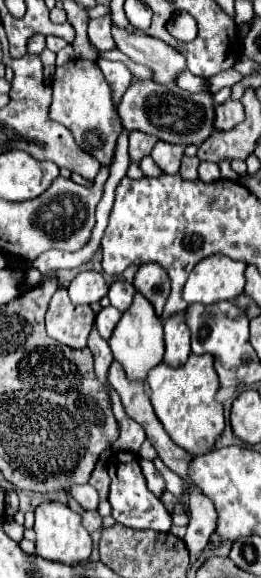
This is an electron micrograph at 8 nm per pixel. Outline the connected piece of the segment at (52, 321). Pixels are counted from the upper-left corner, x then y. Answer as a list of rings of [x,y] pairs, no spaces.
[[[59,289],[47,309],[47,335],[71,349],[83,349],[93,321],[95,313],[89,305],[71,303],[67,291]]]

